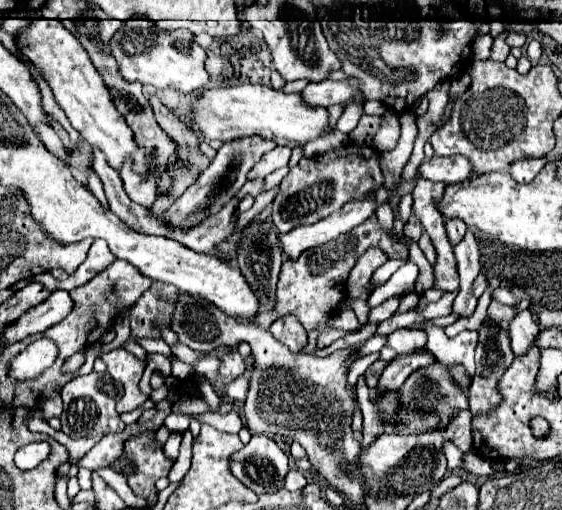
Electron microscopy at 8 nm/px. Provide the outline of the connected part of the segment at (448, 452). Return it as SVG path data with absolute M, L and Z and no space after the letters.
M450 440L442 448L444 448L444 456L448 460L448 468L460 468L462 466L462 450L454 448L454 442L450 442Z

